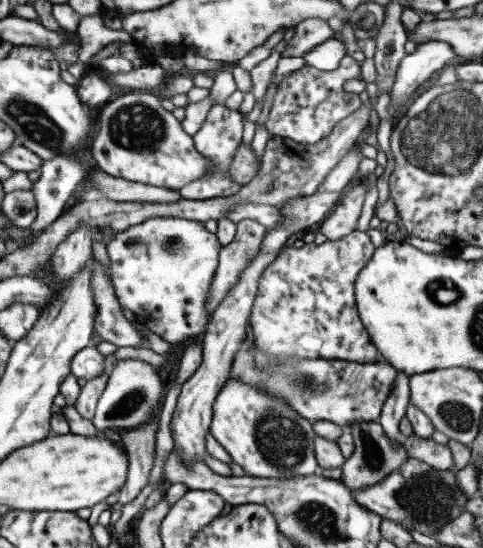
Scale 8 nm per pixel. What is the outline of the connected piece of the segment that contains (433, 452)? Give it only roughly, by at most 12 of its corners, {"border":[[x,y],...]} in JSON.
{"border":[[414,434],[403,437],[409,458],[448,470],[448,445]]}

